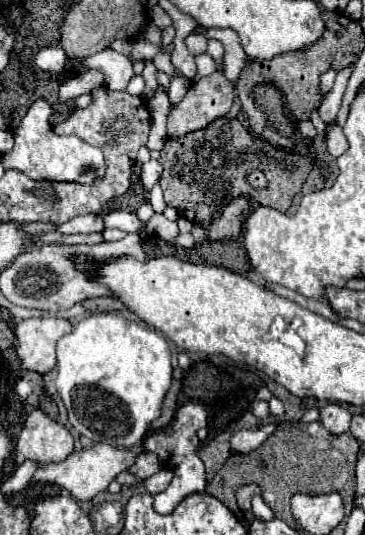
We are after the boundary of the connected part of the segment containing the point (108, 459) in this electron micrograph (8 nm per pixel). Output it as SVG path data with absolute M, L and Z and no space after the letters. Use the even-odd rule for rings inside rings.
M94 444L90 450L80 450L80 452L72 452L66 460L58 462L58 464L50 464L50 466L42 466L36 470L36 474L32 476L30 484L56 484L62 490L70 492L70 496L74 496L76 500L92 500L98 492L106 490L108 484L122 472L128 470L134 464L136 452L132 450L120 450L108 444Z

